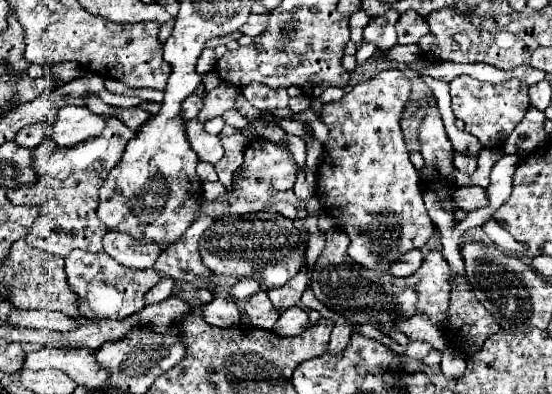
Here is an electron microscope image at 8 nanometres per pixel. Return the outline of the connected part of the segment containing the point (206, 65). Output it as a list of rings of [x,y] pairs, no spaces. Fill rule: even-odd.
[[[205,48],[198,59],[196,71],[200,74],[209,72],[214,68],[216,61],[215,51],[213,49]]]

